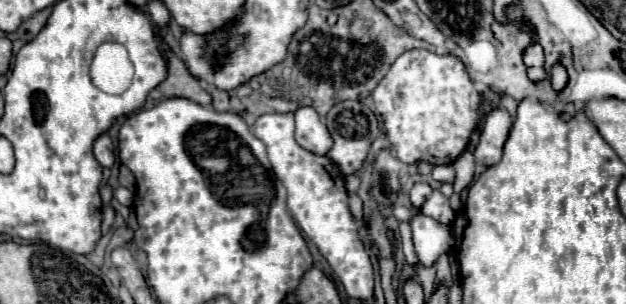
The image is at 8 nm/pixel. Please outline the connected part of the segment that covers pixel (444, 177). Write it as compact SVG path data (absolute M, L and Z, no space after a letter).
M434 166L432 170L432 178L438 182L454 182L454 168L452 166Z

